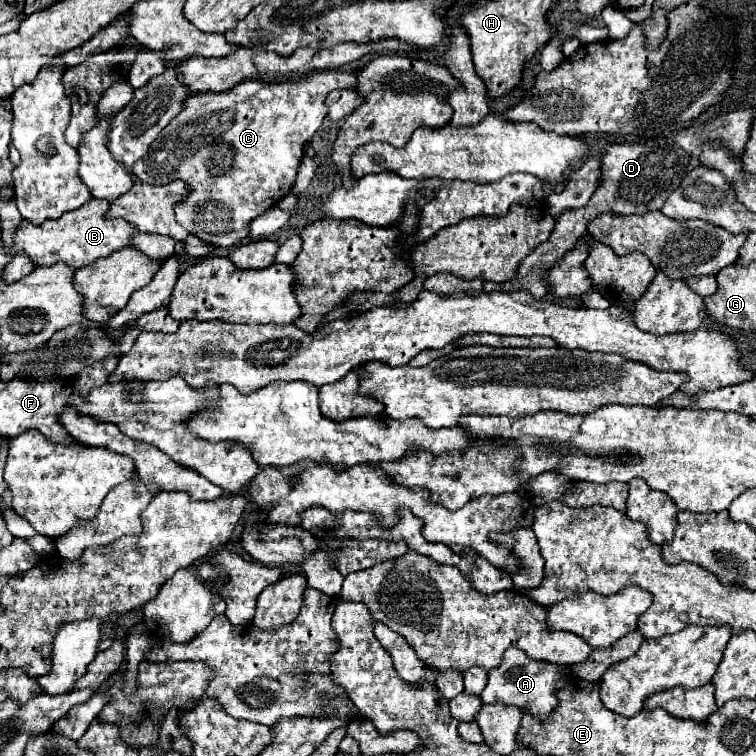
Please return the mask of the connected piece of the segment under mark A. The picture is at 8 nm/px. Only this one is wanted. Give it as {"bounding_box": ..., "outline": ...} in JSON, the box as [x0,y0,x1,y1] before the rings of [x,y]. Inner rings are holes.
{"bounding_box":[481,647,573,719],"outline":[[[511,647],[505,653],[505,659],[499,667],[489,671],[489,683],[481,693],[483,703],[507,703],[507,705],[517,705],[521,709],[529,709],[535,717],[545,719],[557,705],[555,691],[565,687],[573,679],[571,669],[565,665],[555,665],[555,663],[541,663],[529,659],[523,651],[517,647]]]}

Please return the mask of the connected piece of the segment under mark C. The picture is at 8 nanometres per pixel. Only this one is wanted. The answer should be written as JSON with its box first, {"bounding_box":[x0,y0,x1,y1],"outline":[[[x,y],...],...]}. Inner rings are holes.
{"bounding_box":[131,71,357,247],"outline":[[[317,71],[317,73],[309,73],[307,77],[299,79],[299,81],[281,81],[281,83],[265,83],[265,81],[241,81],[239,85],[235,85],[229,91],[223,93],[195,93],[187,103],[185,109],[161,131],[161,135],[155,139],[155,143],[151,143],[149,151],[145,157],[141,157],[133,169],[131,175],[135,181],[171,181],[171,179],[181,179],[183,183],[187,183],[187,197],[183,197],[177,205],[175,205],[175,215],[177,215],[177,223],[181,227],[187,229],[187,233],[199,237],[201,241],[205,241],[207,245],[213,247],[233,247],[235,243],[239,243],[241,239],[245,239],[249,235],[251,229],[251,221],[255,217],[259,217],[261,213],[265,213],[267,209],[275,207],[293,187],[295,181],[295,173],[297,167],[301,163],[301,157],[305,153],[307,143],[311,141],[311,137],[315,135],[315,131],[321,127],[325,115],[327,115],[327,105],[325,99],[333,89],[355,89],[355,79],[357,79],[357,71],[345,73],[345,71]]]}

